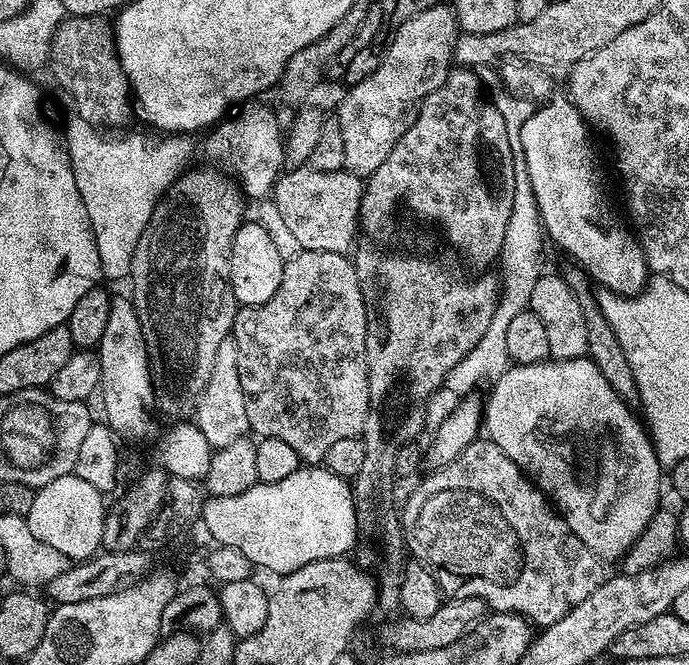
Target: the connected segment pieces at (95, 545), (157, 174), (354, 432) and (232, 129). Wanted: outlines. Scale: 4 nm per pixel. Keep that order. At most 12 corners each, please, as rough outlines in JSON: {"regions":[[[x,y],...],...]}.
{"regions":[[[74,474],[37,491],[34,538],[70,562],[102,548],[106,500]],[[188,134],[62,135],[100,271],[131,273],[156,201],[188,166]],[[342,252],[284,262],[230,337],[249,429],[308,466],[364,430],[370,308]],[[245,103],[203,139],[204,156],[249,201],[276,187],[286,132],[274,109]]]}

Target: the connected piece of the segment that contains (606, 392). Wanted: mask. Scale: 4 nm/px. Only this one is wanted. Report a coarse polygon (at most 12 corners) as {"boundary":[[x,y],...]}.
{"boundary":[[583,360],[512,364],[493,440],[596,557],[661,507],[656,446]]}

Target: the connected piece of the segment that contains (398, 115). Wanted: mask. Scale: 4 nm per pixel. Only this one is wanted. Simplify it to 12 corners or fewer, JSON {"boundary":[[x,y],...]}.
{"boundary":[[441,2],[399,21],[338,109],[347,171],[367,178],[454,71]]}

